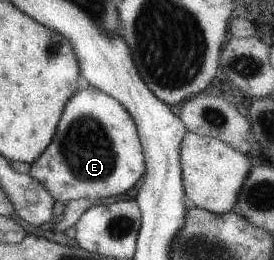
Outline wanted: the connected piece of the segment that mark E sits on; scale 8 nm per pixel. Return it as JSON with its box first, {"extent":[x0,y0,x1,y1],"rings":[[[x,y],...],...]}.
{"extent":[29,86,145,201],"rings":[[[89,86],[69,98],[57,131],[45,152],[31,164],[29,175],[45,184],[55,201],[119,196],[132,189],[145,173],[137,128],[121,102]]]}

